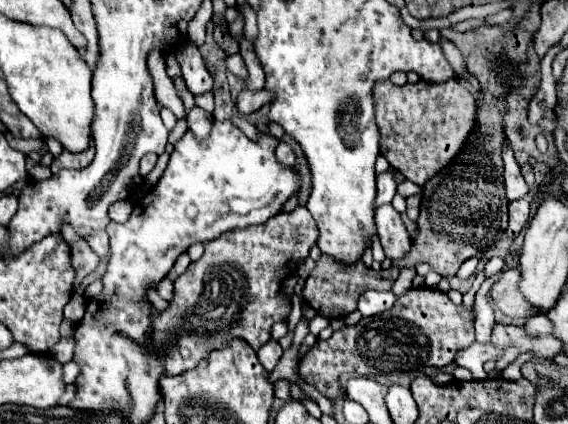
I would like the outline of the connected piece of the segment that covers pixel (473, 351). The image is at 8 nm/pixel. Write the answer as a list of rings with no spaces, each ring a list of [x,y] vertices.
[[[473,342],[469,348],[457,350],[455,364],[471,370],[473,376],[475,376],[475,380],[483,380],[483,378],[487,378],[487,372],[483,370],[483,364],[487,360],[497,360],[497,356],[499,356],[499,350],[493,344]]]

